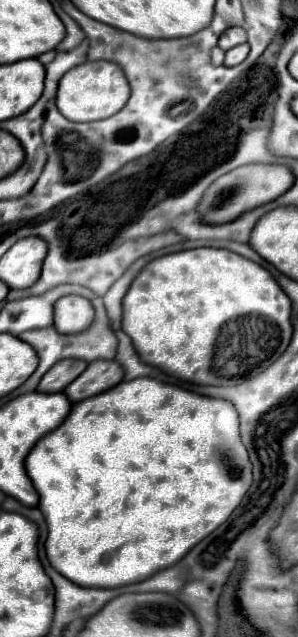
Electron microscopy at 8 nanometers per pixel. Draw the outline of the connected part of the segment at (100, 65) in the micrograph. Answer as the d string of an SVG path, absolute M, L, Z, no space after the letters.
M99 60L99 62L85 62L75 66L59 80L57 90L57 108L59 112L73 122L93 122L103 120L117 114L129 100L129 82L121 68L113 62Z

